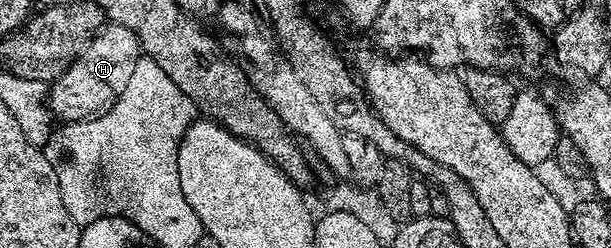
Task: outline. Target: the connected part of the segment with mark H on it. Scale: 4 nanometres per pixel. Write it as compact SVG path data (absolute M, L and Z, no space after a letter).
M107 24L90 40L86 50L79 55L66 71L52 82L48 89L50 112L59 122L84 121L97 117L109 109L120 91L128 84L132 67L136 67L140 50L136 35L128 27Z

